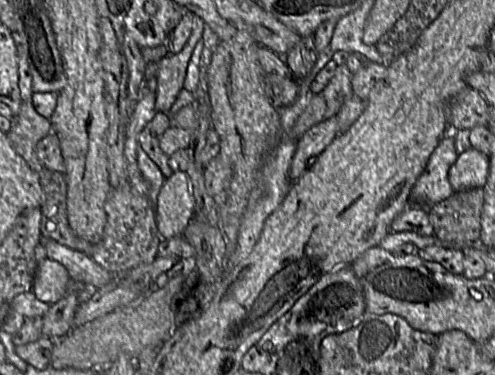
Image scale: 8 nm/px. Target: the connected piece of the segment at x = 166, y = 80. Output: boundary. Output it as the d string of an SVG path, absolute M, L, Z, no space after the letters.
M194 17L194 28L189 41L184 48L175 54L168 54L158 61L155 73L155 108L169 115L179 92L184 87L187 67L194 49L198 43L204 43L202 36L204 21Z

